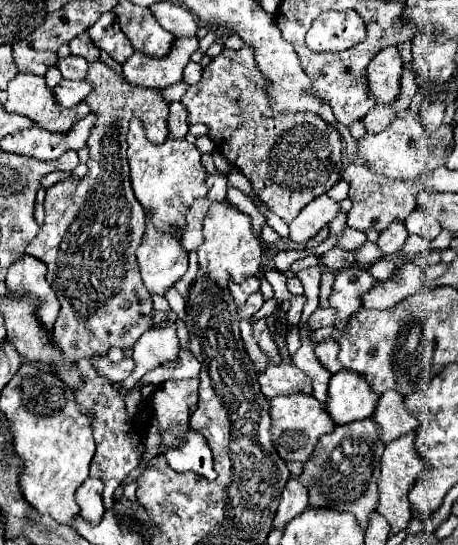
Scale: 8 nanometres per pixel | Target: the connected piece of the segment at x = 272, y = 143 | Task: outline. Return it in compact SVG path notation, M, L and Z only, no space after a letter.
M249 45L239 51L223 49L221 55L211 59L203 69L201 81L193 89L197 93L189 93L191 89L187 89L181 97L189 123L203 123L209 127L209 137L221 155L249 179L257 197L285 223L291 223L307 203L339 181L339 133L315 113L273 117L265 95L265 77L257 71Z

